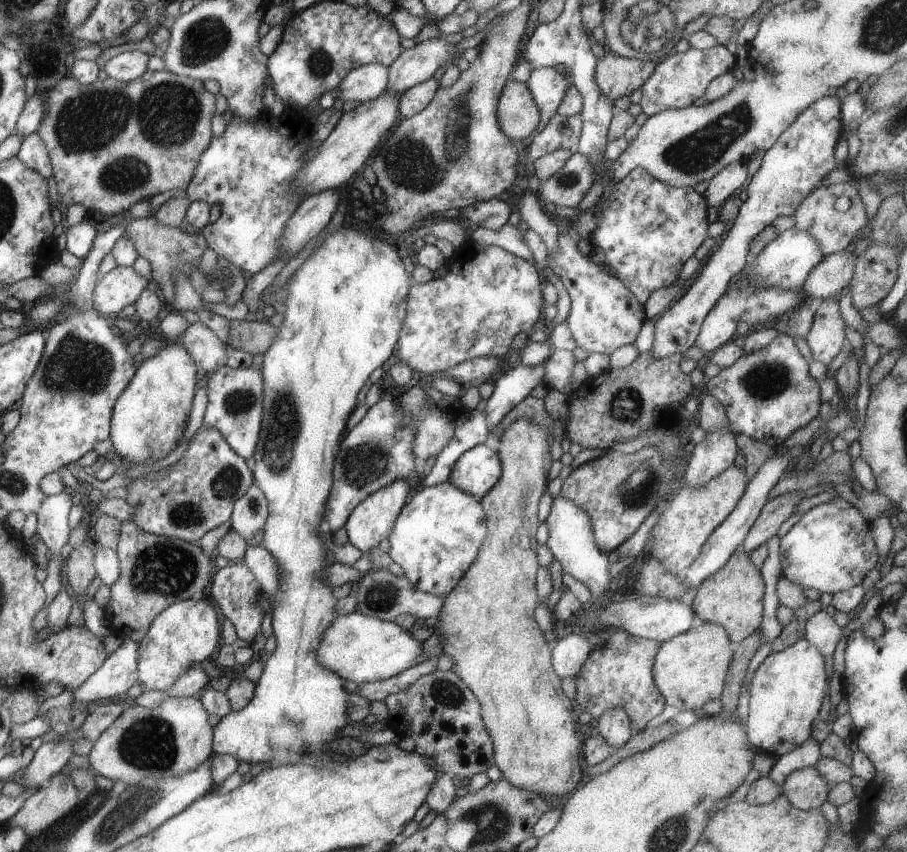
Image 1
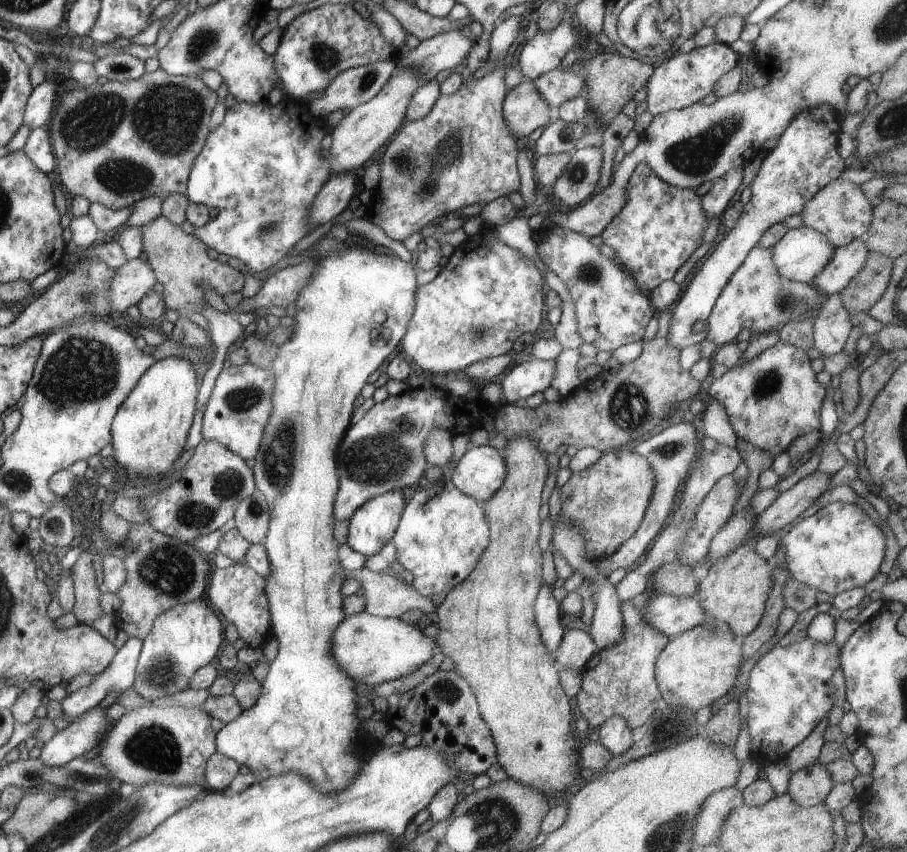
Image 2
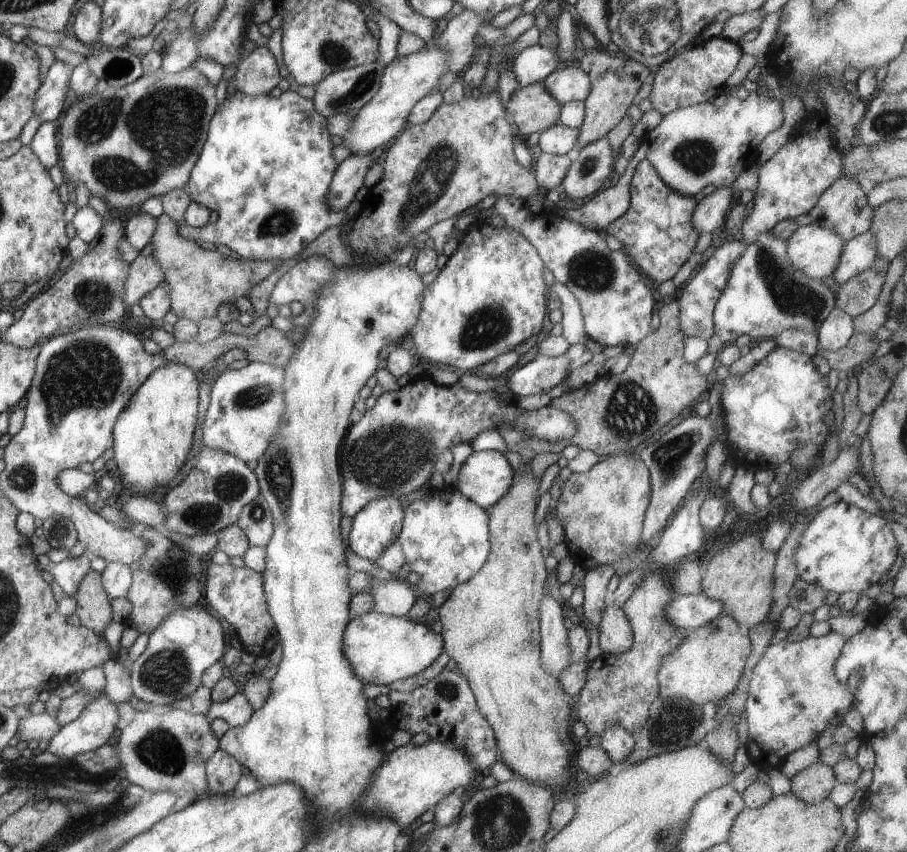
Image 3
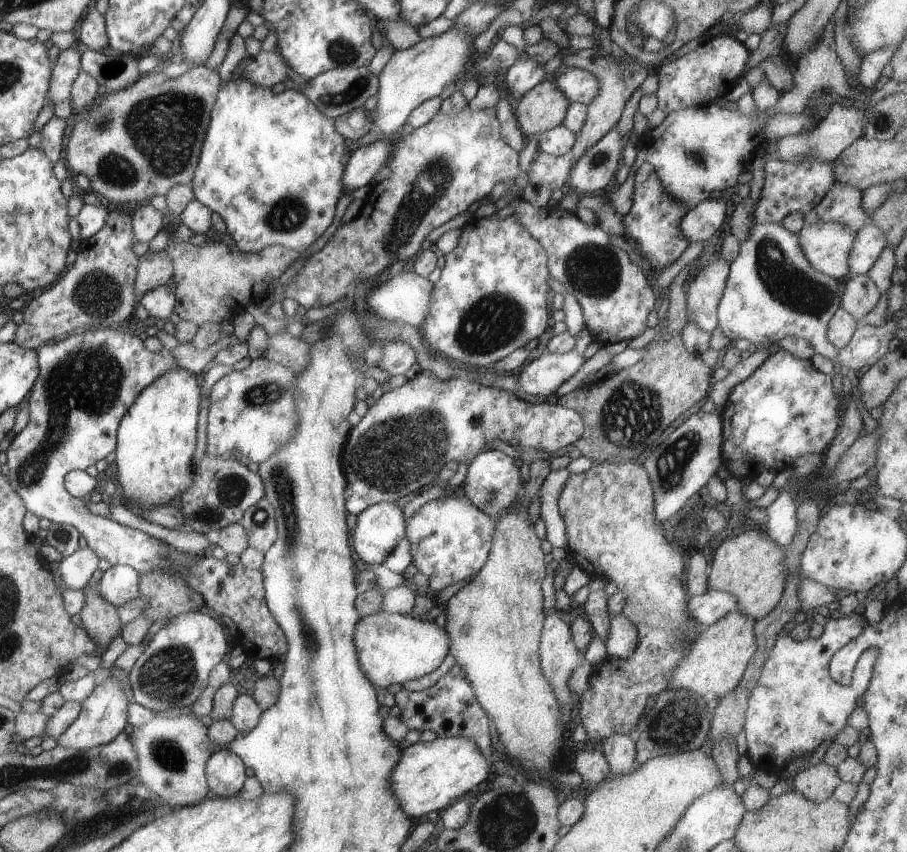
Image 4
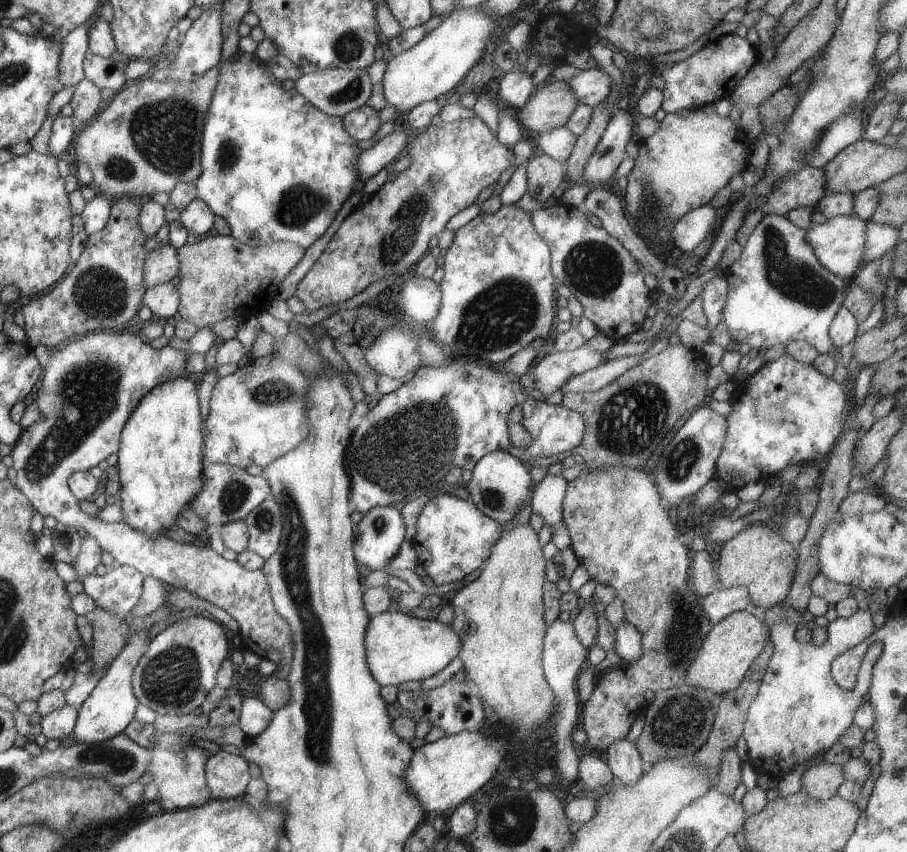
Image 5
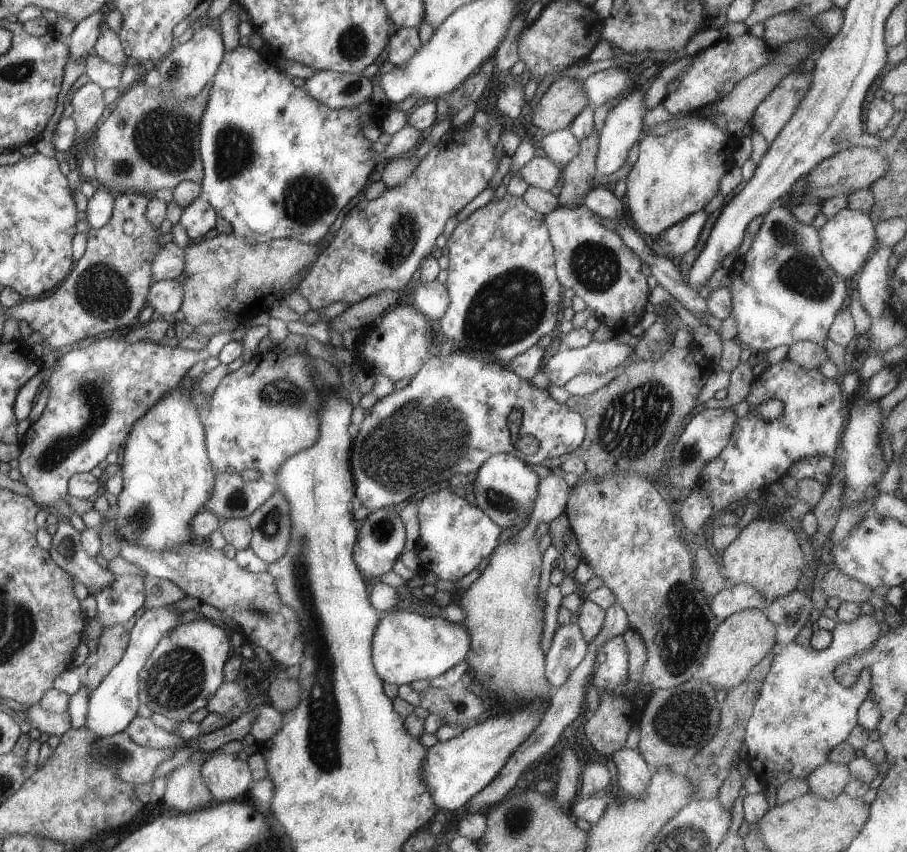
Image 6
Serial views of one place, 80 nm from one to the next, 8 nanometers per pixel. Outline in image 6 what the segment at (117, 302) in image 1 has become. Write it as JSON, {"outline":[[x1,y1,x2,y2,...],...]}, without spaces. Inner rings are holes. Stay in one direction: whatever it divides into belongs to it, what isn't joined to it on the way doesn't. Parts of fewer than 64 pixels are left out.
{"outline":[[170,242,164,248,158,248,150,272,153,272,154,280,174,280,184,273,184,268,184,249]]}

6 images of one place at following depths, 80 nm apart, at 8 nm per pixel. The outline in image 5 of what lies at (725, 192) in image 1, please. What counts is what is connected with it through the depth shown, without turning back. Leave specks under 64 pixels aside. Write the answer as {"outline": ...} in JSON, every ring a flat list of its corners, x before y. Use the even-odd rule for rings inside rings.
{"outline":[[710,204,700,206,671,226,670,236,678,255,692,253,709,235,717,219,714,207]]}

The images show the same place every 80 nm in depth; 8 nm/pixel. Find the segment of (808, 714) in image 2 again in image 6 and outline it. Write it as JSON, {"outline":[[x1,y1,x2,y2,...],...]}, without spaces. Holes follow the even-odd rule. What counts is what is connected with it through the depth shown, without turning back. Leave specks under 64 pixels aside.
{"outline":[[795,590,786,597,774,600,765,611,768,620,776,628,775,644,781,645,782,648,780,653,773,656,772,667,766,674,759,696,751,707,753,712,748,724,746,724,743,742,746,742,748,766,764,784,765,790,763,794,766,799,776,797,776,790,786,780,800,778,806,781,810,776,810,772,814,772,818,766,825,764,830,750,834,746,845,742,846,738,850,736,852,728,858,725,858,708,860,708,860,704,872,697,872,671,870,669,863,669,855,684,850,688,846,688,834,678,834,668,840,662,844,662,846,658,860,655,874,646,874,642,883,634,878,620,874,616,860,614,852,622,836,623,836,628,831,631,832,644,825,650,818,651,811,648,810,645,804,647,795,642,796,636,810,619,811,610,813,610,813,607,810,596]]}

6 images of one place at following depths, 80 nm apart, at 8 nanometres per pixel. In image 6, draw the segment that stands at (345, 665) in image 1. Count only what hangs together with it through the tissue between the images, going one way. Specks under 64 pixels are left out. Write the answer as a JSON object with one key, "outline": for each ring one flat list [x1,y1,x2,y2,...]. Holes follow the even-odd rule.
{"outline":[[392,610,379,612,379,623,372,639,372,660,383,682,390,684,410,685,414,680,426,680,439,677,446,670,454,668,456,664,466,661,470,652,470,632,462,623,454,623,446,617,428,617,416,612,402,612]]}

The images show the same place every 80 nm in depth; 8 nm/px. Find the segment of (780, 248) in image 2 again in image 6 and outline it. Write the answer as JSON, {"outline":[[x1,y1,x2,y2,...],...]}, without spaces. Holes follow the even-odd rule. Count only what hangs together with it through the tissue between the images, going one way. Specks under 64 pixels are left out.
{"outline":[[846,208,838,215,830,217,828,222,818,230,822,258,836,274,848,281,853,280,866,265,866,262,875,253,874,224,869,214]]}

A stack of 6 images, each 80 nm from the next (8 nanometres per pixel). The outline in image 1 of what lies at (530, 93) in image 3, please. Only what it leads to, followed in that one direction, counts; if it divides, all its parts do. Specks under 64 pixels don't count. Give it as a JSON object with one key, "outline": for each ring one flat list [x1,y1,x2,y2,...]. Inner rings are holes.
{"outline":[[509,79,498,98,496,108,498,126,510,140,522,140,531,136,541,120,540,110,526,83]]}

